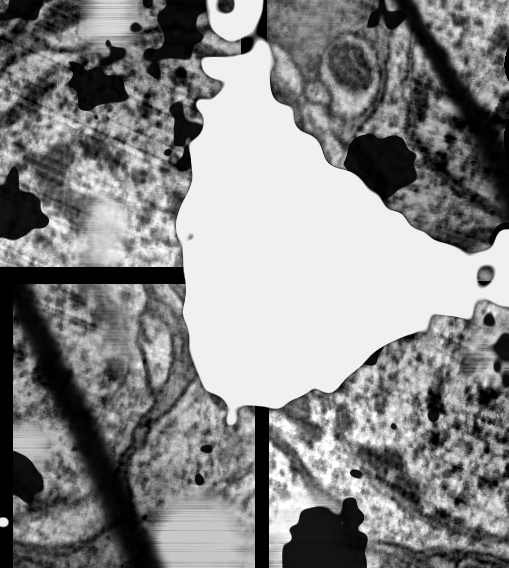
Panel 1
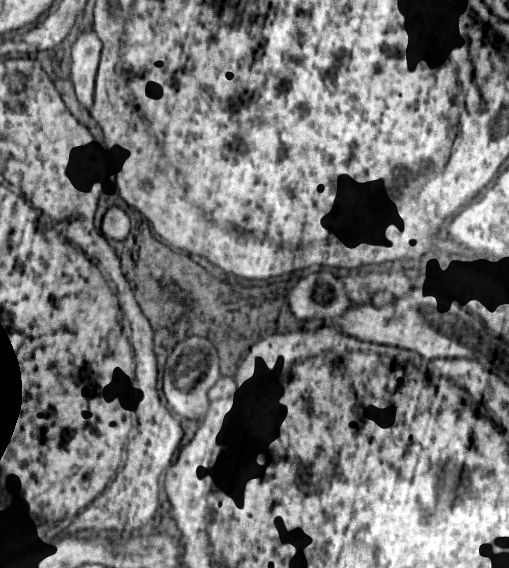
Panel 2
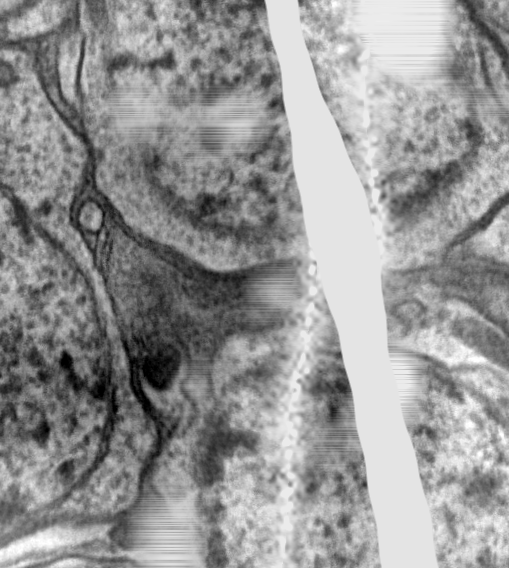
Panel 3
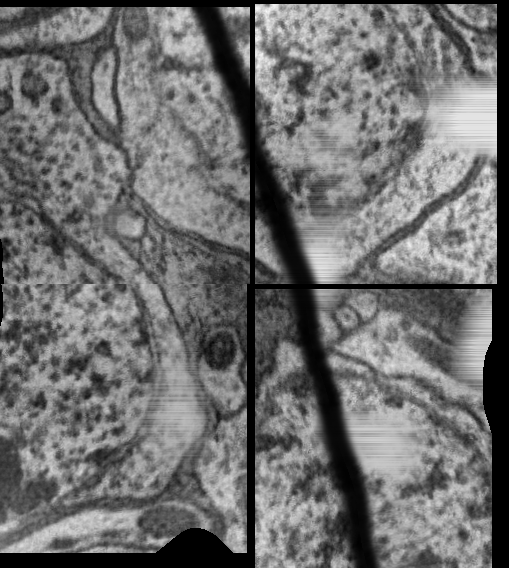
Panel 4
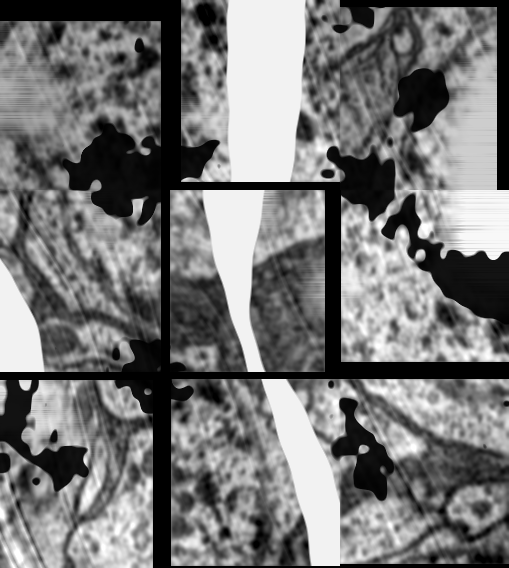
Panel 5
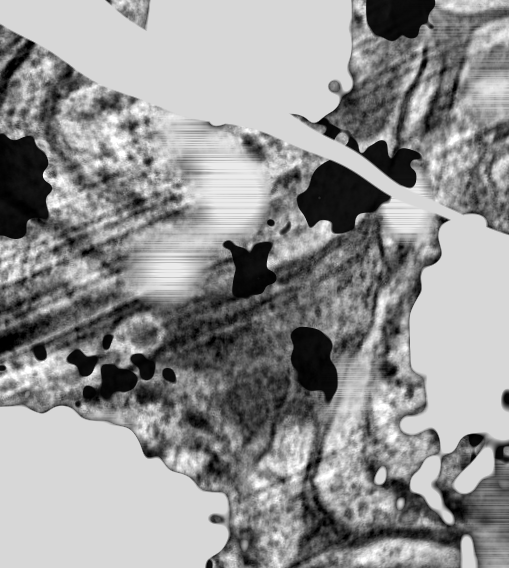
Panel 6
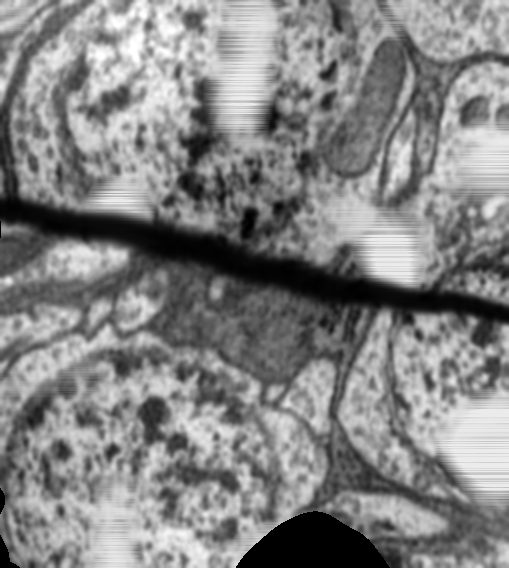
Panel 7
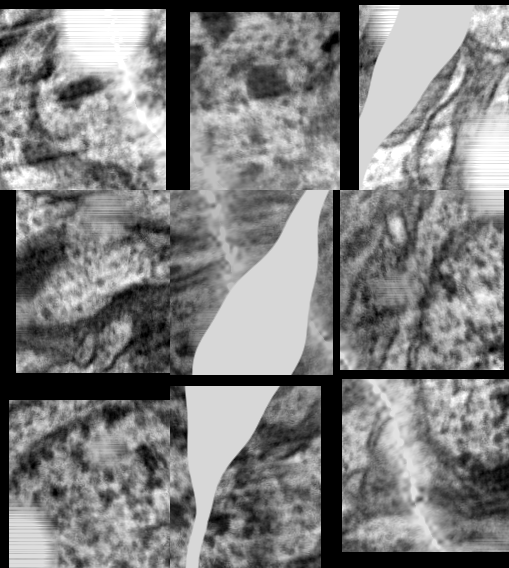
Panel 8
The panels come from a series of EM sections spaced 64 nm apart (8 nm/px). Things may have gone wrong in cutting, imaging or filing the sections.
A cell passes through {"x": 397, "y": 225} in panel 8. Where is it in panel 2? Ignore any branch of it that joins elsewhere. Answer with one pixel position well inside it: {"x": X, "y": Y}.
{"x": 115, "y": 224}

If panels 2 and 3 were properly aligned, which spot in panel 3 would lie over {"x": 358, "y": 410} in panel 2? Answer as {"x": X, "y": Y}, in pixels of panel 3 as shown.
{"x": 334, "y": 426}

